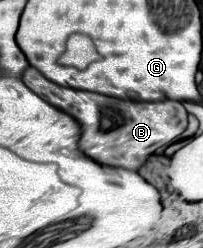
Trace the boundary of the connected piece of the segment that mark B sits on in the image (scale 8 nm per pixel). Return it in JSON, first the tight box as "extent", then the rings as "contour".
{"extent":[23,68,187,170],"contour":[[[27,68],[23,74],[23,82],[39,94],[49,104],[59,110],[71,114],[81,124],[81,140],[79,150],[105,166],[117,166],[127,170],[139,170],[151,154],[159,148],[173,144],[179,134],[187,128],[187,110],[181,102],[165,100],[165,102],[133,102],[121,98],[107,98],[103,94],[91,94],[85,90],[71,90],[59,84],[53,84],[39,70]]]}

